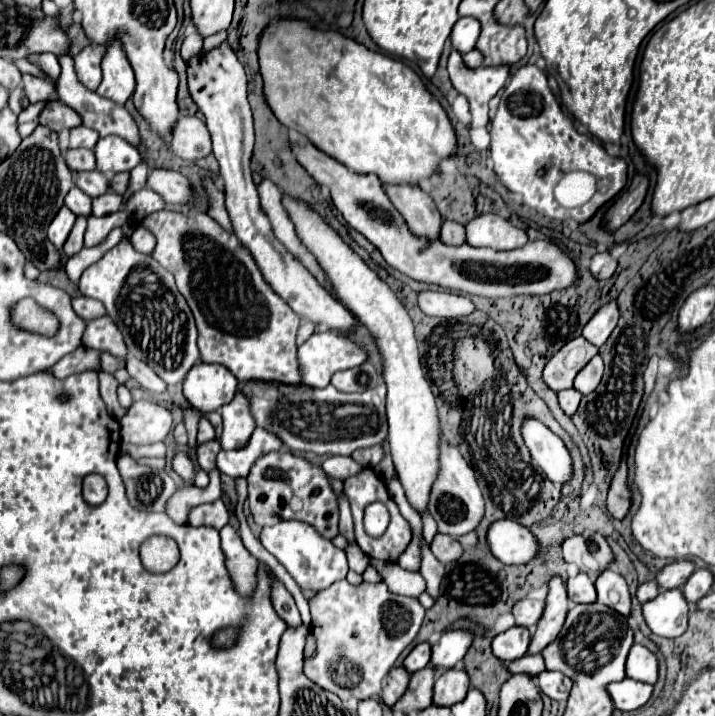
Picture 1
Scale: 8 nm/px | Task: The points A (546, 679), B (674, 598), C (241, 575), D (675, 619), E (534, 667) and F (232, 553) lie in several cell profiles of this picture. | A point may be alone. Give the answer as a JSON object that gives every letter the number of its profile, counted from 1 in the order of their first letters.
{"A":1,"B":2,"C":3,"D":2,"E":4,"F":3}

